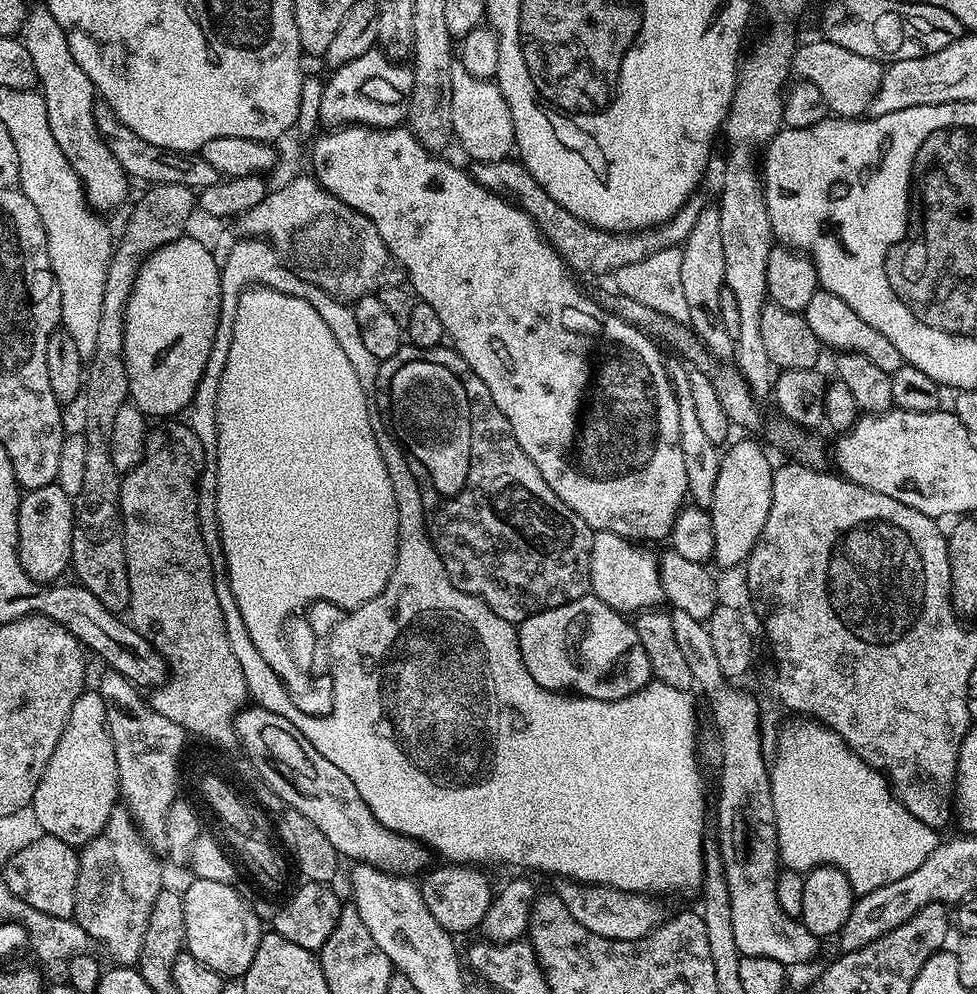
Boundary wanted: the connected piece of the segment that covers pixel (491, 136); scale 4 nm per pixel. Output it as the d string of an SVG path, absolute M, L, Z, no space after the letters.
M462 66L452 69L452 131L455 139L460 140L464 152L481 160L484 164L496 164L508 155L513 155L516 142L514 122L510 118L510 106L500 93L499 84L492 80L474 78Z

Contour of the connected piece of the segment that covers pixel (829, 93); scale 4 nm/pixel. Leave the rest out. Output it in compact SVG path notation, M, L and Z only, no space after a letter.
M825 38L812 40L809 44L801 43L792 55L792 72L801 81L813 84L818 88L828 105L829 113L840 118L860 118L868 111L868 106L878 86L882 82L885 65L879 60L860 57L843 46Z

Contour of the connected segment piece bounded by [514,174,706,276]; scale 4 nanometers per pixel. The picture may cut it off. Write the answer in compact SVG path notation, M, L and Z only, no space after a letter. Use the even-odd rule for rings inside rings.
M527 174L516 184L515 203L527 210L536 225L540 227L540 233L548 239L552 249L564 257L573 273L585 272L588 276L604 276L607 272L623 273L626 266L642 262L650 258L652 254L667 248L683 245L684 239L694 230L694 224L706 207L705 201L689 198L675 214L666 222L657 224L655 228L641 228L634 232L608 232L605 228L596 228L586 223L582 218L570 214L566 206L554 202L550 194L542 190L542 186Z

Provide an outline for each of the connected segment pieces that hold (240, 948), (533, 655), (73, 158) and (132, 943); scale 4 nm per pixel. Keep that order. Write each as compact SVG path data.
M193 879L188 889L183 889L186 930L186 951L198 962L210 966L225 978L243 977L244 971L254 962L258 942L262 935L256 912L235 892L232 884Z
M591 594L526 618L518 626L516 637L530 678L546 690L571 690L595 700L634 695L650 683L653 675L635 627L624 620L621 613Z
M29 7L18 39L26 46L30 62L34 62L38 91L46 102L46 122L50 122L50 134L54 134L58 150L66 154L66 162L70 162L70 166L78 174L89 209L100 213L118 207L128 196L130 177L122 170L118 158L110 154L98 130L94 118L98 103L97 90L90 78L86 78L86 70L82 70L78 62L74 62L74 54L70 54L70 42L66 42L62 26L58 26L58 21L48 8Z
M118 806L110 810L110 818L106 826L91 842L79 849L78 855L80 865L76 883L76 901L72 911L76 924L82 926L82 930L86 930L89 941L96 943L97 940L116 959L113 961L117 965L139 965L146 926L150 922L150 910L154 910L154 902L162 887L160 864L156 861L157 853L140 835L140 829L136 827L136 822L128 813L128 809Z

